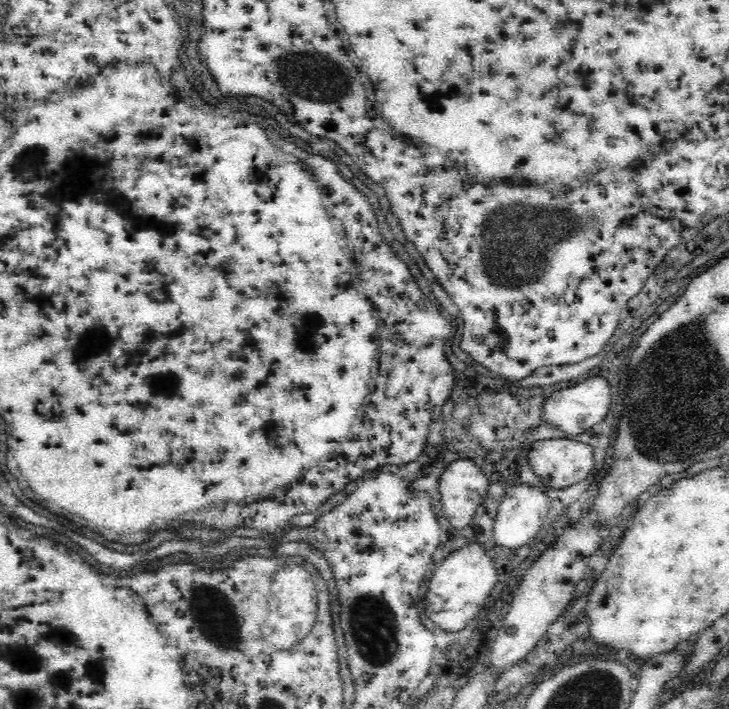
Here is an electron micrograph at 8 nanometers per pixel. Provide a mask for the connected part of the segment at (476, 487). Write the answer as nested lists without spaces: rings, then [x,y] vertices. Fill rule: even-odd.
[[[458,458],[442,474],[439,488],[442,508],[450,524],[466,528],[488,496],[490,476],[474,458]]]

